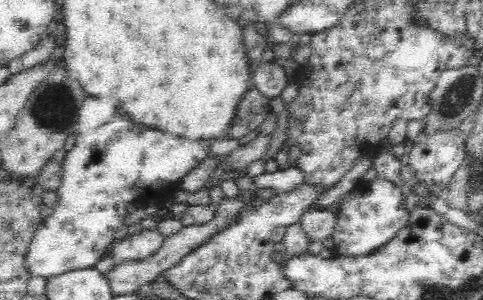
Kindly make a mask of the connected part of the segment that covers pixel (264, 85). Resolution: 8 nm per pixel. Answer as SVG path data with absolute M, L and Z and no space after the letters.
M272 61L261 62L255 71L252 71L253 87L257 88L265 97L279 97L281 91L289 85L287 73L281 62Z

